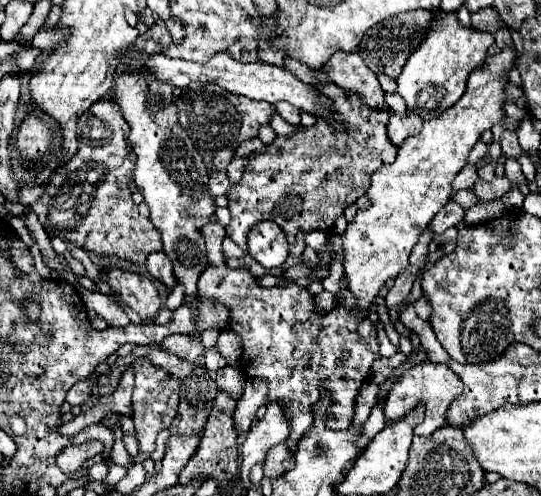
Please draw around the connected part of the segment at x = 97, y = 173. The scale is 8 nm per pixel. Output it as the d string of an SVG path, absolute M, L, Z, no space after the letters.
M103 98L95 102L95 106L91 106L87 114L79 118L79 126L81 130L77 132L77 140L79 140L77 152L73 154L69 162L65 162L51 174L51 180L47 186L41 186L41 196L39 196L39 190L35 190L27 204L33 208L33 212L37 214L47 234L59 236L61 240L75 242L79 248L85 248L95 254L119 256L119 258L143 264L151 252L161 250L161 242L159 242L159 230L151 226L149 218L143 218L139 214L131 198L129 184L133 182L131 174L135 168L135 158L131 154L131 148L127 146L127 134L129 134L127 120L123 118L123 114L119 114L117 102Z

